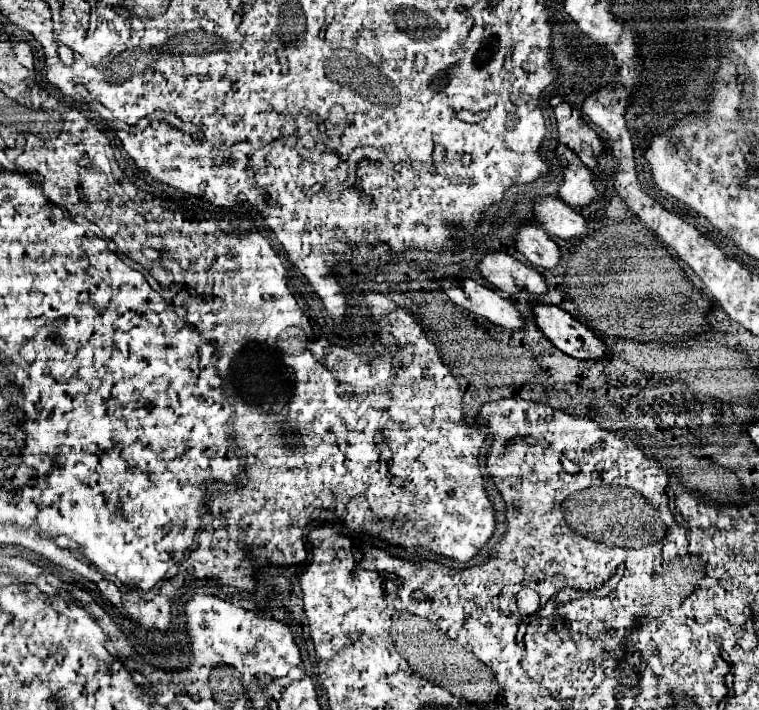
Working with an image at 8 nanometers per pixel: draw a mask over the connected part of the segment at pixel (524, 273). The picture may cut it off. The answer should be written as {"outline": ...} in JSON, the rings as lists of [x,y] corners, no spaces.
{"outline":[[[488,252],[476,264],[476,268],[484,280],[488,280],[498,290],[504,290],[508,294],[514,294],[522,288],[526,288],[534,294],[546,292],[544,278],[536,270],[524,266],[522,262],[514,260],[506,252]]]}

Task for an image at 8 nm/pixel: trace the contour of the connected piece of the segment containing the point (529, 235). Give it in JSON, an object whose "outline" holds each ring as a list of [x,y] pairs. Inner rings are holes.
{"outline":[[[524,222],[516,228],[514,246],[532,264],[542,268],[554,268],[560,260],[560,250],[556,242],[534,222]]]}

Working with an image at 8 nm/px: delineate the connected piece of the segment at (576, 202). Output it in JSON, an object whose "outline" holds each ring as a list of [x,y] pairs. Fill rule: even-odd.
{"outline":[[[564,144],[556,148],[556,158],[562,162],[562,184],[558,198],[568,206],[586,206],[598,200],[598,192],[592,184],[594,174],[582,164],[582,160]]]}

